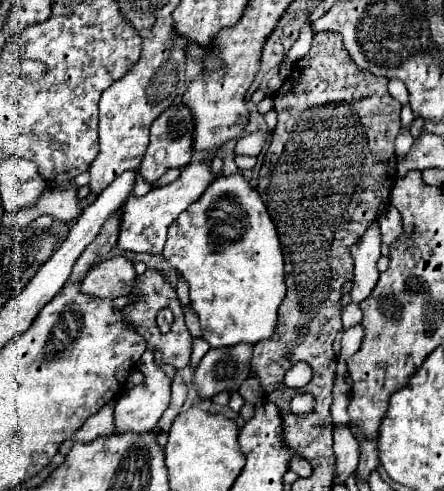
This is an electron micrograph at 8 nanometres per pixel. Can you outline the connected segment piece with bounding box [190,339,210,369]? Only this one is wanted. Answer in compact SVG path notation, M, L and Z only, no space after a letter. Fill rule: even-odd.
M194 339L194 341L192 341L192 359L190 359L190 367L192 367L192 369L198 367L200 359L204 357L204 353L206 353L208 349L210 349L210 347L208 347L208 343L204 343L204 339Z

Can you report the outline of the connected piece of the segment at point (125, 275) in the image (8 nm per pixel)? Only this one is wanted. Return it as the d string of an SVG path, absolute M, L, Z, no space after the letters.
M112 257L112 259L104 259L98 265L94 265L84 281L82 281L82 291L88 295L96 295L96 297L110 297L116 299L120 295L128 295L134 289L134 281L136 281L136 271L134 271L134 263L126 257Z

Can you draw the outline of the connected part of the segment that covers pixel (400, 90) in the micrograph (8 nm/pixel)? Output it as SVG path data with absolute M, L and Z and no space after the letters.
M396 77L388 79L388 93L394 99L398 99L400 103L408 103L408 91L406 91L406 87L404 87L404 83L400 79L396 79Z

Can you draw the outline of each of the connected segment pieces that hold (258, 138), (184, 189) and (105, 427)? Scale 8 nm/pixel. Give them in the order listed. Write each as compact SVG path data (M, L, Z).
M258 131L258 133L250 133L246 137L242 137L236 145L236 153L242 153L242 155L260 155L262 147L264 147L264 141L266 141L266 133Z
M192 161L180 169L180 175L176 181L164 185L164 187L154 187L150 193L144 197L130 195L128 201L122 207L122 231L118 237L118 247L136 251L136 253L162 253L164 243L166 243L166 231L170 223L184 211L188 209L202 193L204 189L216 179L210 161Z
M112 399L112 403L108 403L104 409L100 409L96 415L92 415L82 427L80 431L76 431L76 435L72 435L72 439L64 441L60 445L60 453L66 455L70 451L70 447L80 441L80 443L88 443L88 441L94 441L102 435L110 435L114 433L114 405L116 405L116 399Z

